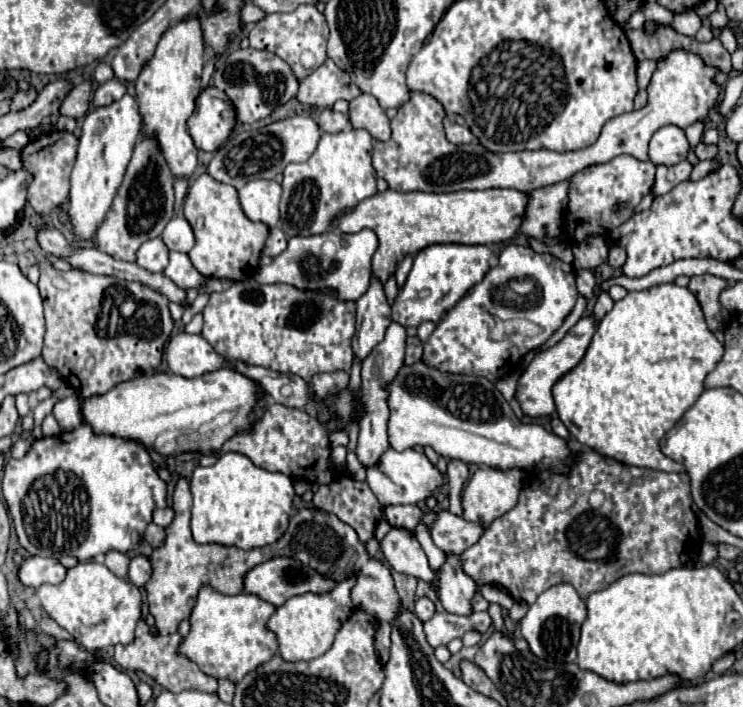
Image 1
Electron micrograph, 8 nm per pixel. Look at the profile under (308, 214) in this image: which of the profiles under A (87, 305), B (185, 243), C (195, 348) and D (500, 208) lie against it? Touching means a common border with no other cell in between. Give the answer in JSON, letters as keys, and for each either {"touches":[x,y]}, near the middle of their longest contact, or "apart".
{"A":"apart","B":"apart","C":"apart","D":{"touches":[350,208]}}

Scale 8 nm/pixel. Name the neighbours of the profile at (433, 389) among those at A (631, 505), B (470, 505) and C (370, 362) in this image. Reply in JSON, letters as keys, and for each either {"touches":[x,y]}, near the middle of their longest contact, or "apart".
{"A":{"touches":[555,471]},"B":{"touches":[502,469]},"C":{"touches":[388,406]}}

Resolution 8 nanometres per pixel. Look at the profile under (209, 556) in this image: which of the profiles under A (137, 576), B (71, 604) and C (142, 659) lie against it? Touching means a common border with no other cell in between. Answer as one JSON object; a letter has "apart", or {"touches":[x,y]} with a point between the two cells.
{"A":{"touches":[151,572]},"B":{"touches":[144,596]},"C":{"touches":[167,633]}}

